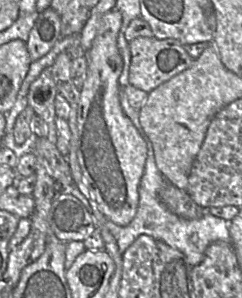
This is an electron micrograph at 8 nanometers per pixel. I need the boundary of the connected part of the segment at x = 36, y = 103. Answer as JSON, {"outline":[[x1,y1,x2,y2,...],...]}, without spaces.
{"outline":[[51,67,44,69,38,78,31,84,28,93,28,105,35,115,41,117,48,124,46,138,56,144,57,128,55,119,55,99,58,90,52,77]]}

